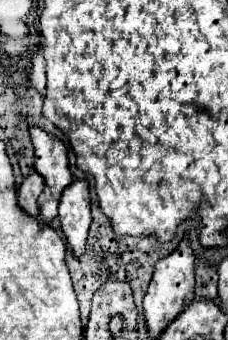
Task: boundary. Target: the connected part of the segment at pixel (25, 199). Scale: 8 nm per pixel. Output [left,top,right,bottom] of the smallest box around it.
[18,172,44,216]

